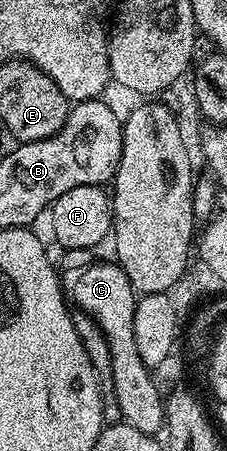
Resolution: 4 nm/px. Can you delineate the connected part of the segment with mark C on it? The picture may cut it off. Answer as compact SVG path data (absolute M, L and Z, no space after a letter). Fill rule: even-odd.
M112 260L99 261L78 269L64 270L63 288L66 298L74 306L77 304L76 308L86 313L107 339L107 347L111 351L111 379L121 421L144 433L160 434L165 424L163 393L157 390L157 385L149 374L152 373L150 366L139 359L139 351L135 347L135 307L138 294L120 265Z

